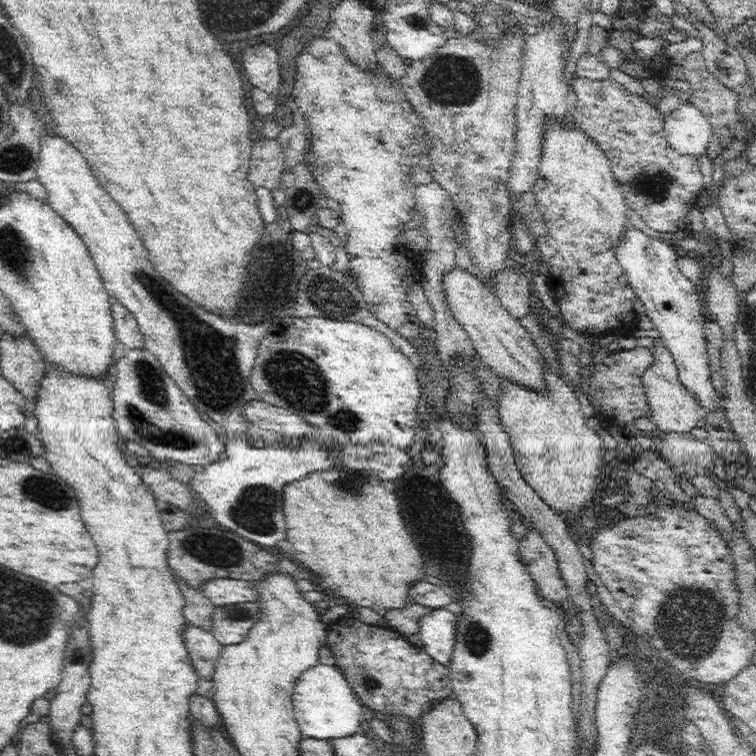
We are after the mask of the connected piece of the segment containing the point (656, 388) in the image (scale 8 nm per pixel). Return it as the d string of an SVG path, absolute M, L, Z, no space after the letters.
M657 340L654 341L653 348L656 363L642 376L642 387L644 388L647 408L650 411L647 418L656 425L655 432L660 432L658 437L670 434L670 432L688 434L696 428L704 430L707 412L700 409L692 395L680 385L678 370L669 350Z

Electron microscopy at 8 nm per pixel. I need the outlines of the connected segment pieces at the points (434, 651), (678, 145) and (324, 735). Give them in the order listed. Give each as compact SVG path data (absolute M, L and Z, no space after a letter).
M444 609L431 611L430 616L426 616L420 626L426 654L448 669L452 668L452 658L454 658L454 623L455 614Z
M690 100L678 104L665 116L663 129L672 147L698 156L704 153L711 135L711 124L704 111Z
M318 661L312 668L302 672L296 692L294 692L293 703L296 719L302 726L302 732L315 739L346 739L361 732L358 730L360 724L366 724L362 720L361 702L356 698L354 689L335 664L321 664Z

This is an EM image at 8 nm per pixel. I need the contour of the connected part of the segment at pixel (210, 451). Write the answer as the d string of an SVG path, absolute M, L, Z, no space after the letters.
M148 350L121 352L115 362L113 393L116 401L115 418L123 440L134 440L146 447L146 453L156 460L175 460L206 468L223 457L224 438L218 437L212 424L208 424L193 404L188 402Z

